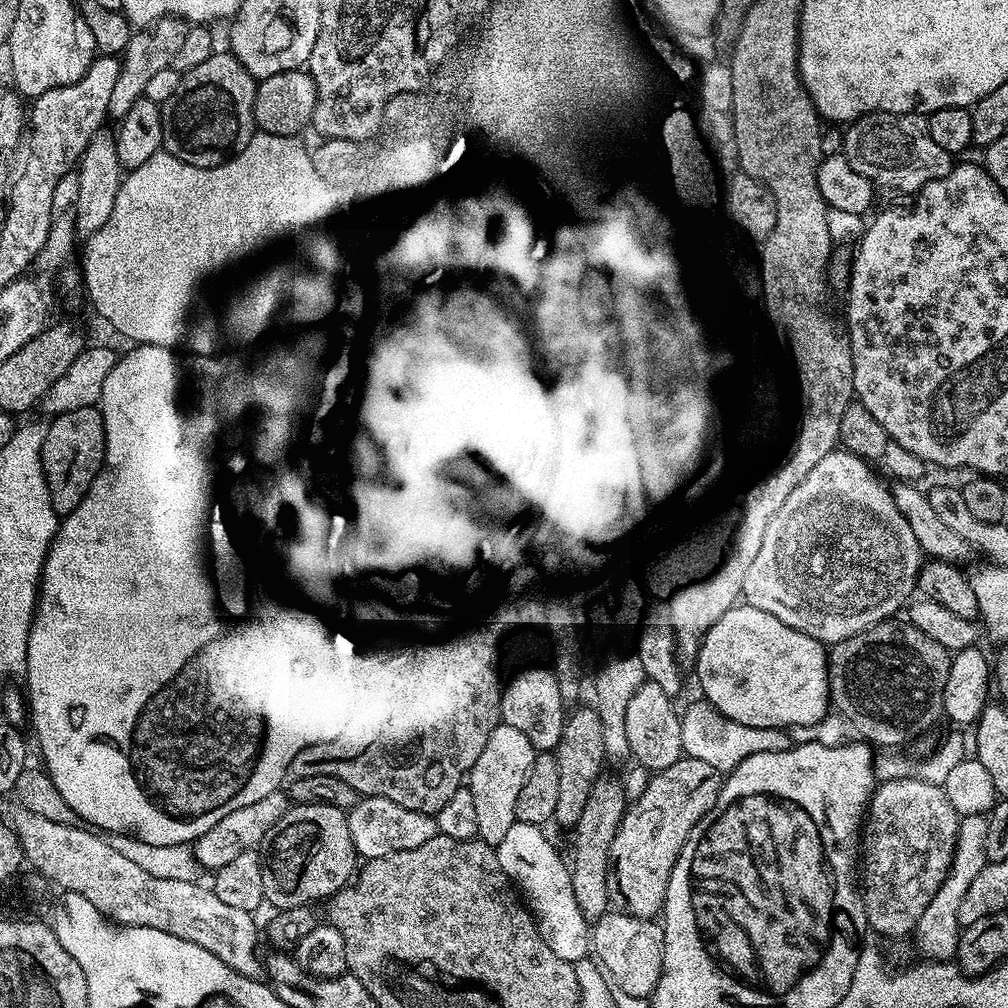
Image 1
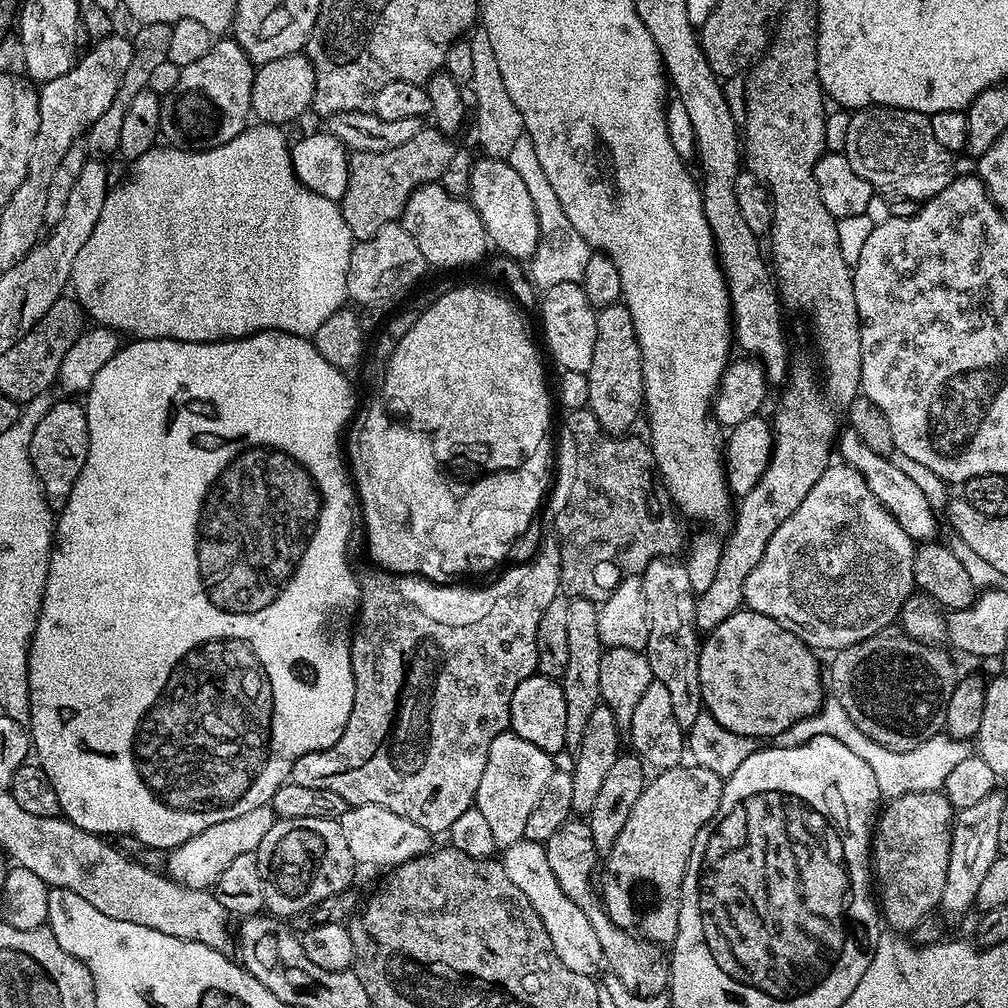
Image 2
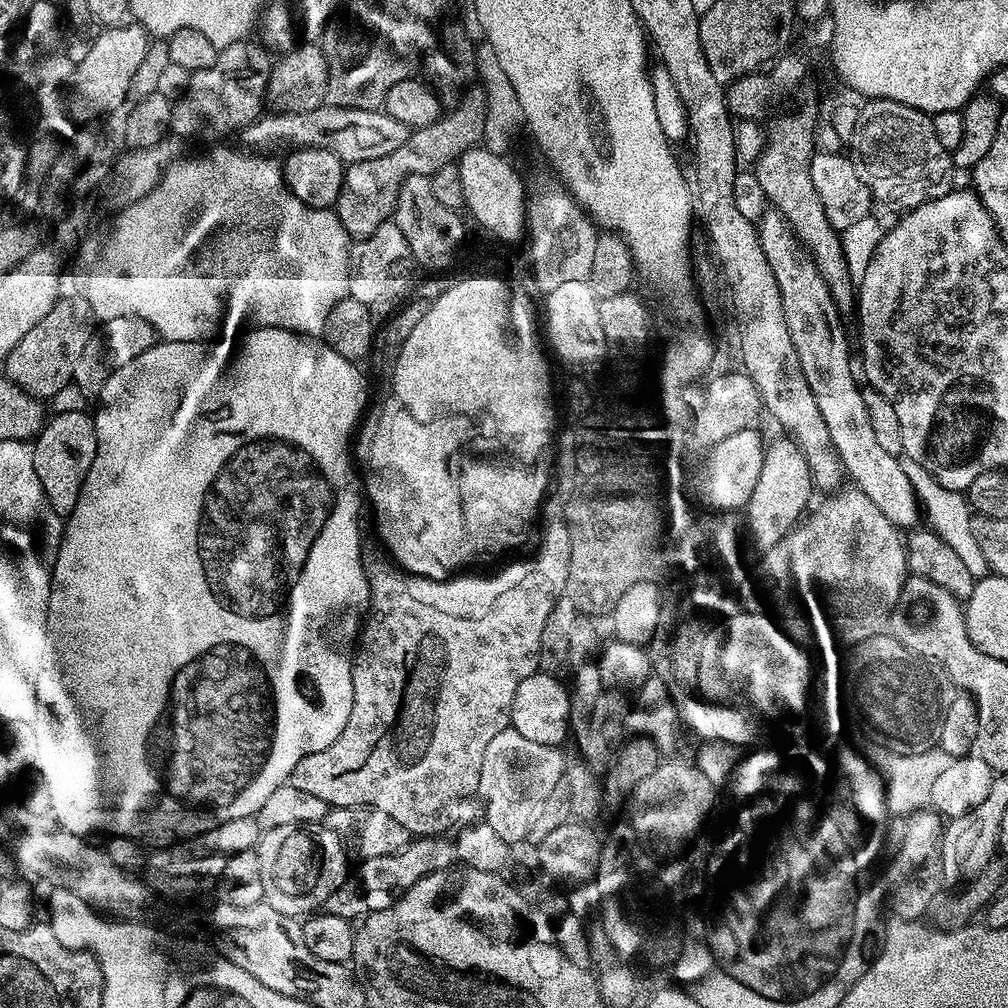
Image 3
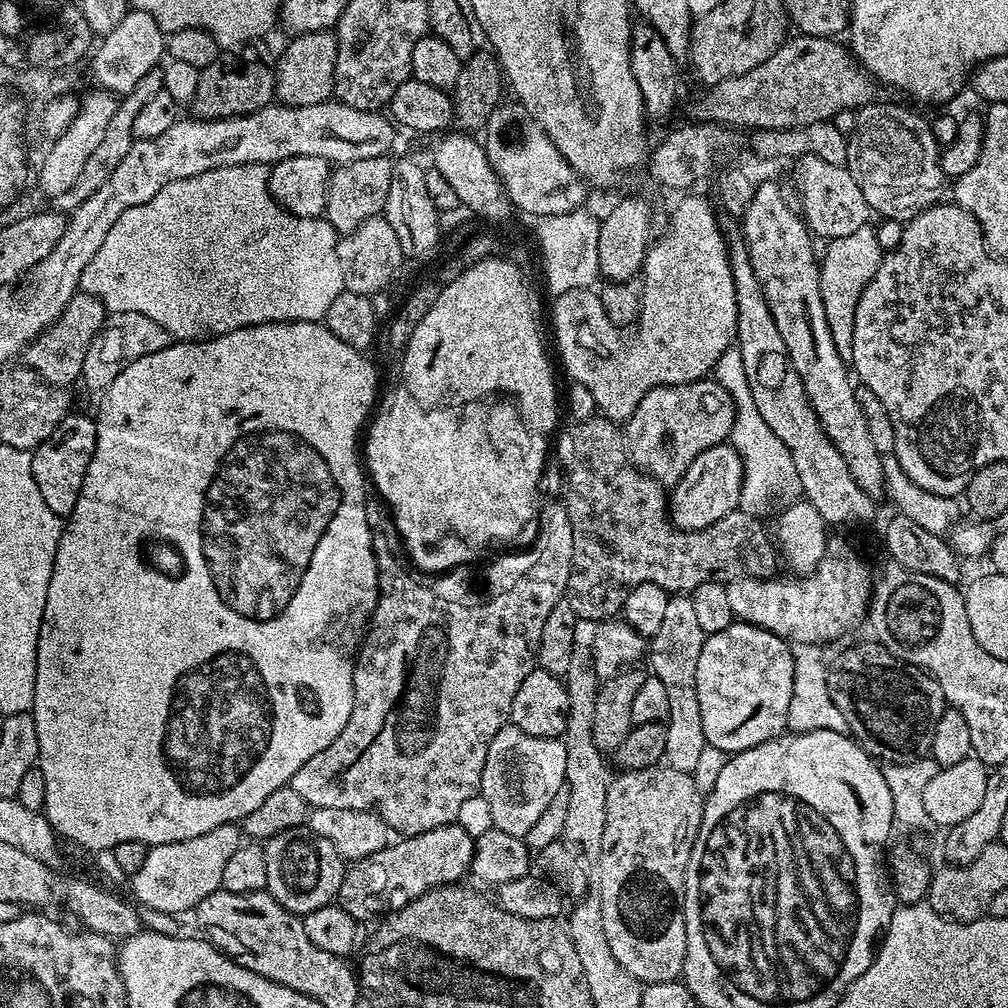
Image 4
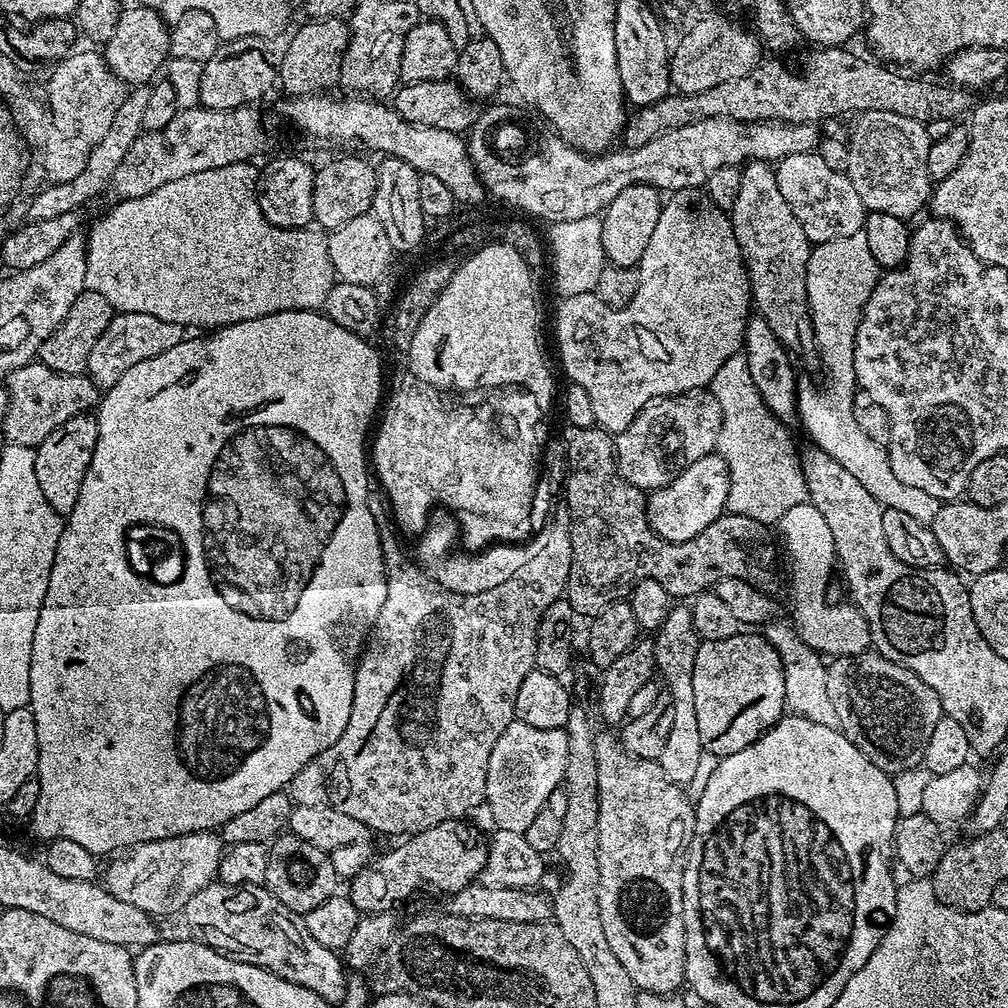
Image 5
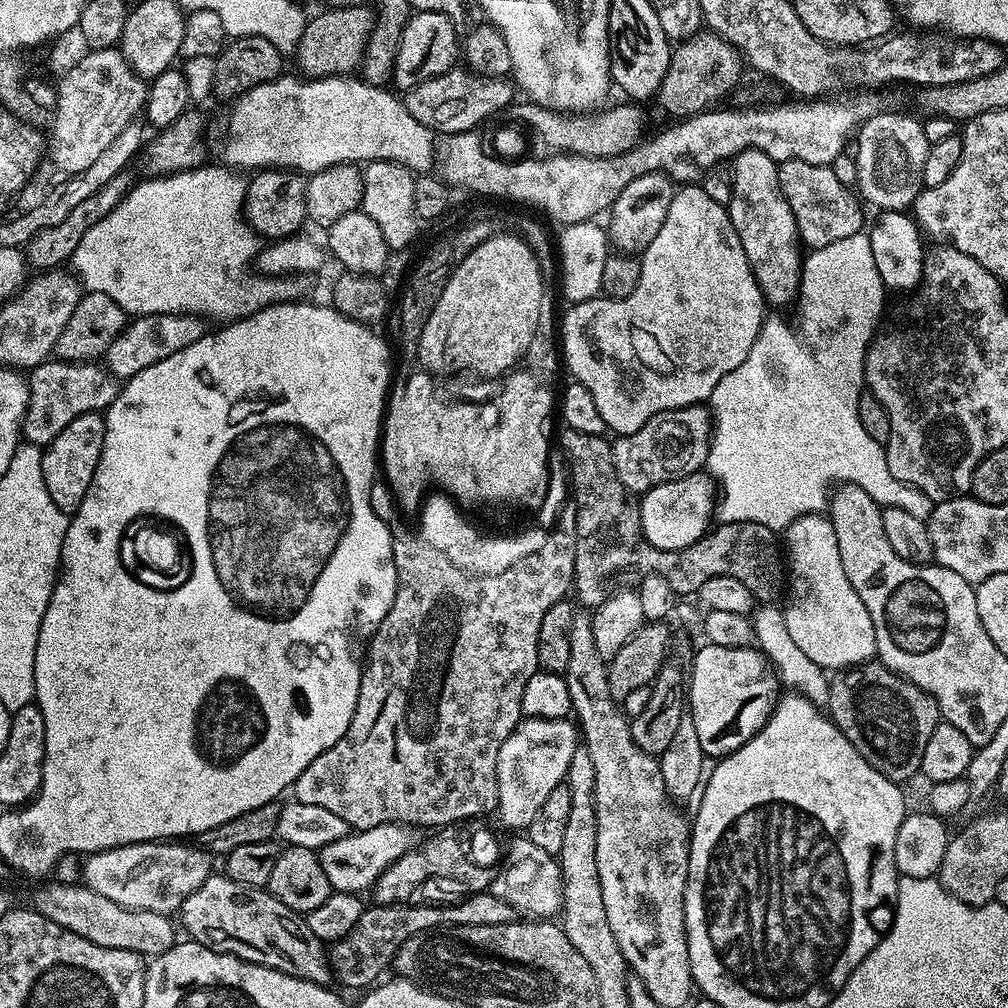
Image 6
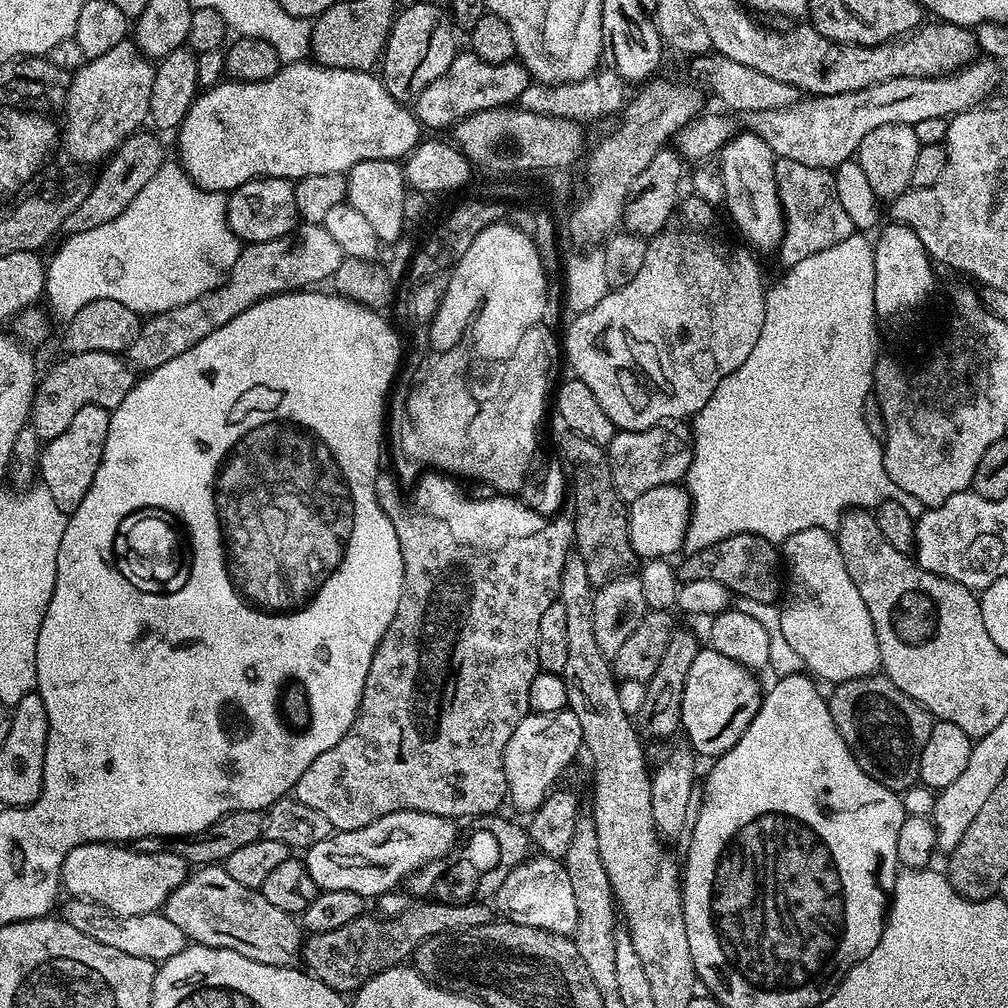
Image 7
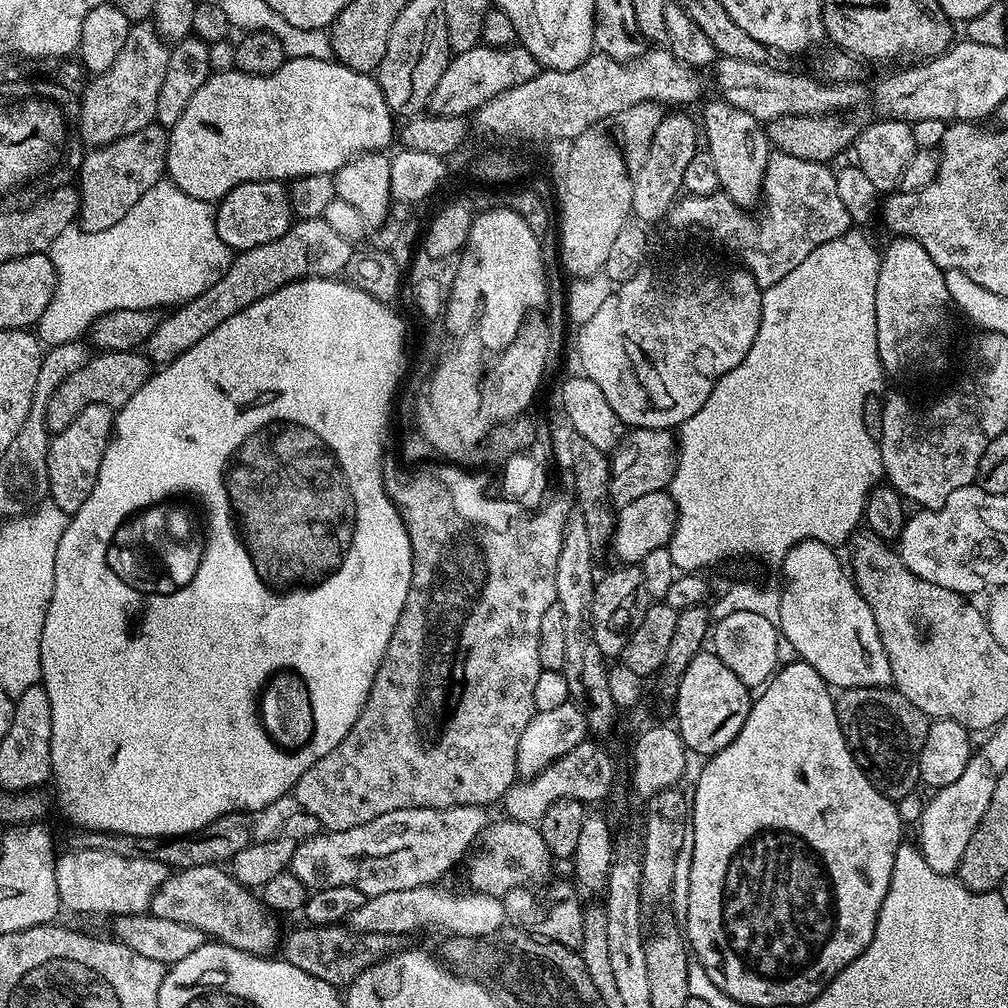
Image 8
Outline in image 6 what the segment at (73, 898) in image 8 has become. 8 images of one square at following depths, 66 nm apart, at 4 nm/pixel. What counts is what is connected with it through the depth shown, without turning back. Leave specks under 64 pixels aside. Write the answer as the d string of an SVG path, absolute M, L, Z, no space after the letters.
M192 842L127 844L91 853L85 860L85 888L110 898L110 902L118 902L118 906L165 914L179 913L182 902L214 872L213 857Z

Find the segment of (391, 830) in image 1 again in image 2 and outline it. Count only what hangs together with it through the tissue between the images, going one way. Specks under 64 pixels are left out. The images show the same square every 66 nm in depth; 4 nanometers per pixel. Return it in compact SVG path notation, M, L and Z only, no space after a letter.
M358 804L344 811L348 812L339 813L338 816L340 829L342 834L346 834L346 846L350 846L350 854L357 865L377 864L380 868L391 869L406 863L407 860L415 860L417 856L423 856L429 851L428 831L410 822L410 818L394 814L394 810L386 810L386 806Z

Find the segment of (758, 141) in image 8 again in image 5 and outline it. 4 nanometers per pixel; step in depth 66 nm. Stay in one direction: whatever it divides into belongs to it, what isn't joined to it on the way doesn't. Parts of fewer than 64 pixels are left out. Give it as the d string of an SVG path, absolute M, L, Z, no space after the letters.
M754 160L742 168L742 186L732 211L734 238L738 238L748 281L752 283L752 303L755 311L768 323L770 330L793 353L808 356L817 351L816 325L812 322L812 308L808 304L808 259L813 245L802 230L802 222L794 218L788 198L778 190L776 169L771 163Z

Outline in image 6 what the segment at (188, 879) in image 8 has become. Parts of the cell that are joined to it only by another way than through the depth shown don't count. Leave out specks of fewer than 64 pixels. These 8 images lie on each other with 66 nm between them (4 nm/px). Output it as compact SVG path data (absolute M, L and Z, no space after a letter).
M213 874L202 882L180 906L179 923L191 939L217 952L229 952L240 960L290 974L325 986L333 983L325 945L310 934L308 921L292 912L277 896L264 888L251 888L223 874Z

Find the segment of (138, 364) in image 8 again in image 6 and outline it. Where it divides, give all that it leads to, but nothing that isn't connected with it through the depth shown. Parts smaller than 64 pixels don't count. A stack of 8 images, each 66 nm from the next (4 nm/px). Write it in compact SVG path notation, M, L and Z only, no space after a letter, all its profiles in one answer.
M49 358L27 373L28 405L22 436L29 444L47 446L78 414L103 413L114 402L118 391L117 377L96 362L73 362Z

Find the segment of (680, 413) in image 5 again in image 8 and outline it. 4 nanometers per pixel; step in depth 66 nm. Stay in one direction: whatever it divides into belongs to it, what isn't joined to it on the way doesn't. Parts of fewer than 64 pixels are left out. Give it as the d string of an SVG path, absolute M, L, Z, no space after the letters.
M633 428L625 431L624 439L610 454L608 494L613 505L633 502L644 494L665 491L676 472L678 440L667 428Z

